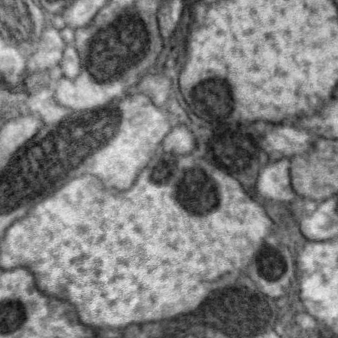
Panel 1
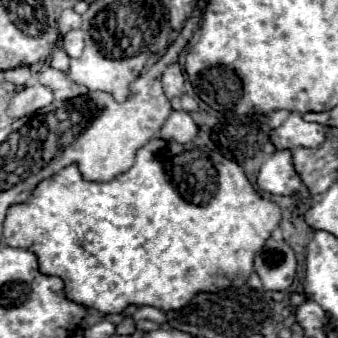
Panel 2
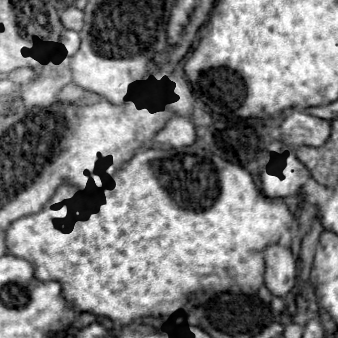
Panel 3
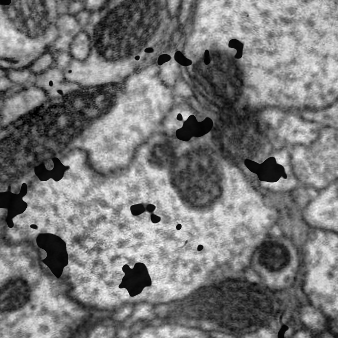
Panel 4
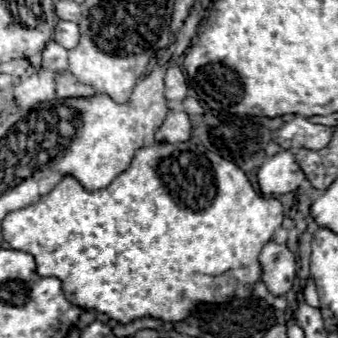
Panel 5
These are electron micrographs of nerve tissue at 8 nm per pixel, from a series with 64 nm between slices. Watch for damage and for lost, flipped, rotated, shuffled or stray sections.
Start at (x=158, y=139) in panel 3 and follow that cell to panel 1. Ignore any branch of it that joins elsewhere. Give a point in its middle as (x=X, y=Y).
(x=180, y=140)

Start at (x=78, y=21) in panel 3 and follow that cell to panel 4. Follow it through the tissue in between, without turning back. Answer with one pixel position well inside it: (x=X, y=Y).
(x=68, y=27)

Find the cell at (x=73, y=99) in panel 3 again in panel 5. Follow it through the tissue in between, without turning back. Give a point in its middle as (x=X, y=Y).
(x=67, y=85)

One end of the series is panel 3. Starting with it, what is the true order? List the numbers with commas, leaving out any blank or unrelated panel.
3, 5, 2, 4, 1

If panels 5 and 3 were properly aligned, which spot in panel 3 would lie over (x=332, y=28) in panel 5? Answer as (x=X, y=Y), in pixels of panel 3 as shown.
(x=327, y=17)

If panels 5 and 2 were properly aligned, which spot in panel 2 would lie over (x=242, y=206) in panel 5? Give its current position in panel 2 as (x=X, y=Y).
(x=242, y=207)

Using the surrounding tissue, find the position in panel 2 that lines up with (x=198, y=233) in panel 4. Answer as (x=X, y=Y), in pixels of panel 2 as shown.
(x=197, y=230)

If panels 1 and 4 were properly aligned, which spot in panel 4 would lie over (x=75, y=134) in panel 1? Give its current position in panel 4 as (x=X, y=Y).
(x=77, y=105)

